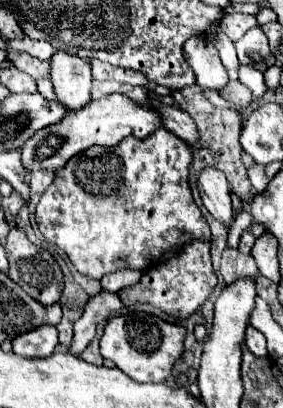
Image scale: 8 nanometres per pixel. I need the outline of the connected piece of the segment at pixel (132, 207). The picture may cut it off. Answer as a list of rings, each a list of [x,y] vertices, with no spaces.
[[[167,129],[155,131],[147,139],[123,139],[115,147],[89,147],[71,157],[67,165],[55,171],[51,187],[37,205],[37,225],[47,241],[63,249],[81,275],[101,279],[119,269],[143,271],[159,263],[165,253],[179,253],[191,241],[209,241],[209,225],[193,201],[189,187],[189,169],[193,153],[183,139]]]

